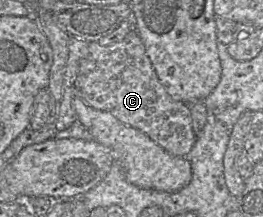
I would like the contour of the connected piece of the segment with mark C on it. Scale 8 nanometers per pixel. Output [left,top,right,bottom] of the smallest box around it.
[74,31,197,157]

